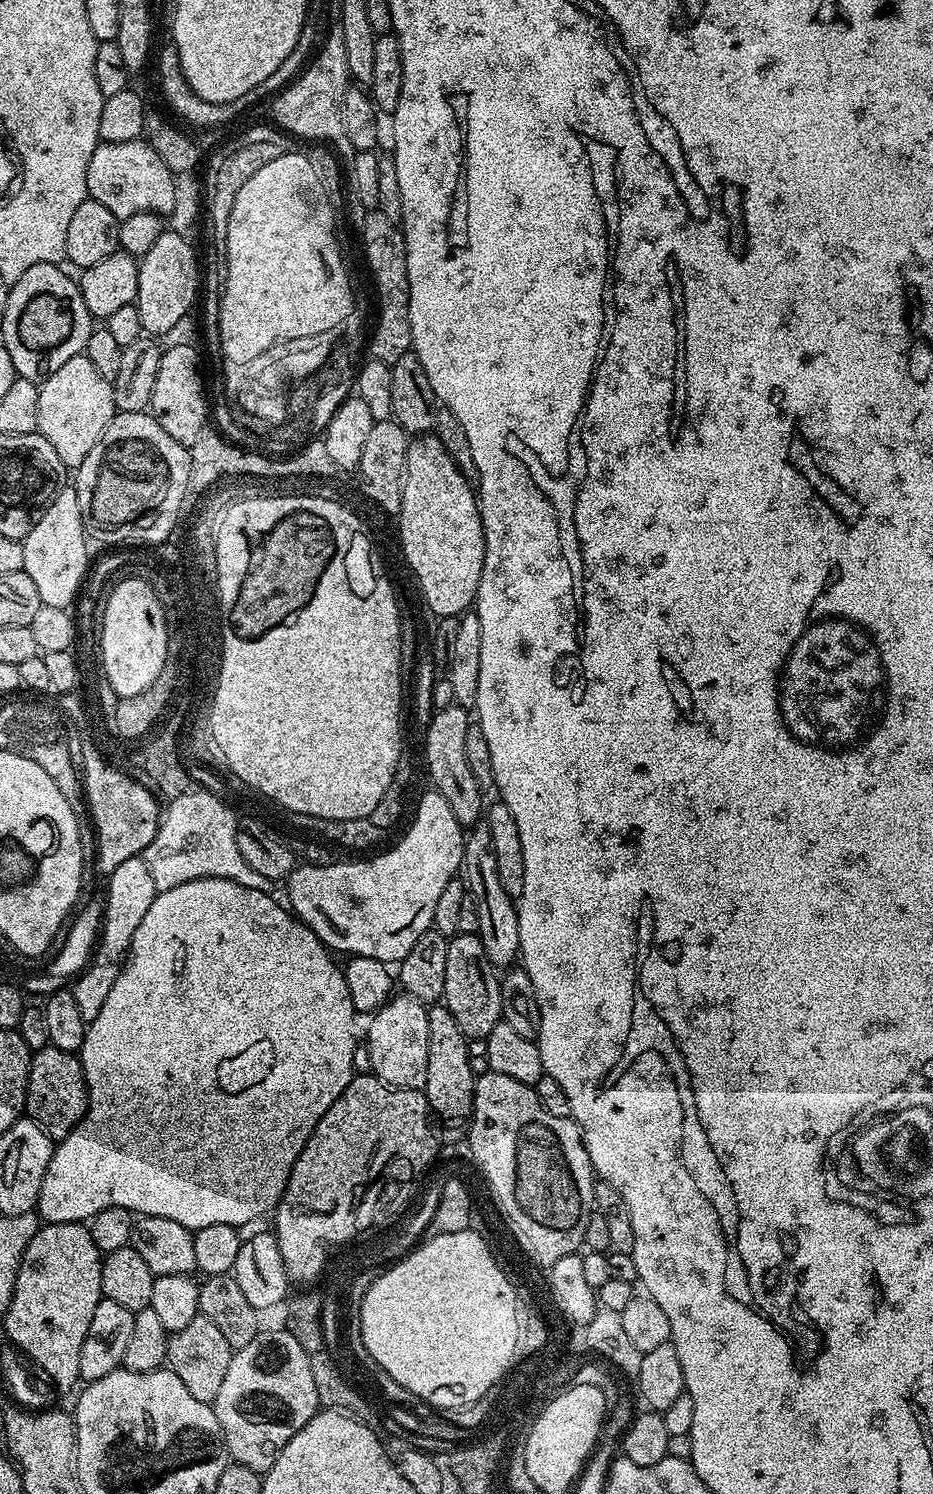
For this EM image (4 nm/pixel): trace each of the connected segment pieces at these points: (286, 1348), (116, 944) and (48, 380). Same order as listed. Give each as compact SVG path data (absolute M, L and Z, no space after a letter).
M280 1328L273 1332L261 1330L254 1342L250 1342L250 1346L242 1346L233 1351L230 1370L226 1370L226 1378L214 1401L229 1457L235 1463L250 1466L250 1470L261 1474L272 1467L286 1442L290 1442L290 1438L294 1438L294 1434L298 1434L298 1430L302 1430L302 1426L306 1426L306 1422L310 1422L310 1418L314 1418L321 1407L306 1350L292 1332Z
M143 855L126 858L118 870L107 873L108 897L103 897L103 921L99 927L98 943L91 955L88 965L75 977L70 991L74 994L74 1002L78 1002L78 1010L87 1022L98 1018L98 1010L102 1010L110 990L114 990L114 982L118 982L120 968L124 957L130 950L130 942L134 942L134 930L142 923L146 910L150 910L150 902L156 897L154 878L150 875L150 866L146 866Z
M81 354L70 358L70 362L58 366L58 370L44 377L38 394L36 431L42 438L46 438L46 442L50 442L50 446L54 446L65 469L75 470L82 462L86 462L86 454L90 454L90 450L98 446L117 411L112 381L102 378L88 355Z

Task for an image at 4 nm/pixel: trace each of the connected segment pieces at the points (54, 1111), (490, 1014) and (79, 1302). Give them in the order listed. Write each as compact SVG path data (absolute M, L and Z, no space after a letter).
M51 1046L35 1049L30 1062L24 1106L27 1119L42 1126L42 1130L53 1142L66 1139L88 1109L88 1087L79 1055Z
M460 932L449 939L448 949L446 950L446 986L444 987L444 995L442 997L443 1007L450 1010L450 1014L454 1014L454 1022L458 1022L458 1030L462 1030L462 1034L469 1040L483 1040L490 1034L490 1030L494 1030L496 1024L501 1023L500 1011L502 1010L502 994L500 993L500 976L497 969L488 961L486 950L482 946L479 935L471 932Z
M44 1224L37 1230L40 1235L40 1260L44 1260L44 1292L56 1296L56 1310L82 1310L89 1318L94 1315L94 1308L102 1299L102 1253L94 1246L87 1227L78 1224Z

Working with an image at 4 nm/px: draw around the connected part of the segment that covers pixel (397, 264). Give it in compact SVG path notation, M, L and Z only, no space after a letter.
M378 210L363 213L364 225L360 228L360 240L364 243L364 260L368 263L368 272L372 275L372 284L376 287L376 300L380 303L380 313L376 316L376 329L372 332L372 341L368 348L371 359L391 365L398 358L409 355L412 347L410 330L410 286L406 270L406 242L401 225L386 218Z

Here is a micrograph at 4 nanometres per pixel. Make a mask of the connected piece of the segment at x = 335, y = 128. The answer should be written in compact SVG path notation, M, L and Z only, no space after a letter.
M332 26L328 28L318 51L308 60L303 71L275 93L271 101L275 127L293 137L296 135L304 140L312 140L308 142L323 142L337 153L351 153L353 149L350 138L346 138L346 126L342 122L342 98L349 86L346 42L342 38L342 30Z

